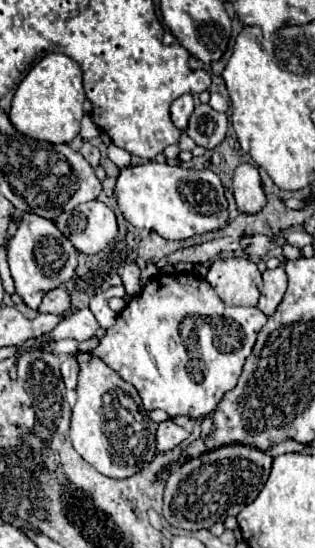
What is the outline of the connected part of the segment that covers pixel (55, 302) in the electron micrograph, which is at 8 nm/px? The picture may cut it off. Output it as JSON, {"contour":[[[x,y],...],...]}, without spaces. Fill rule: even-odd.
{"contour":[[[52,289],[44,293],[44,301],[40,303],[38,313],[72,313],[74,307],[70,303],[70,295],[64,289]]]}

